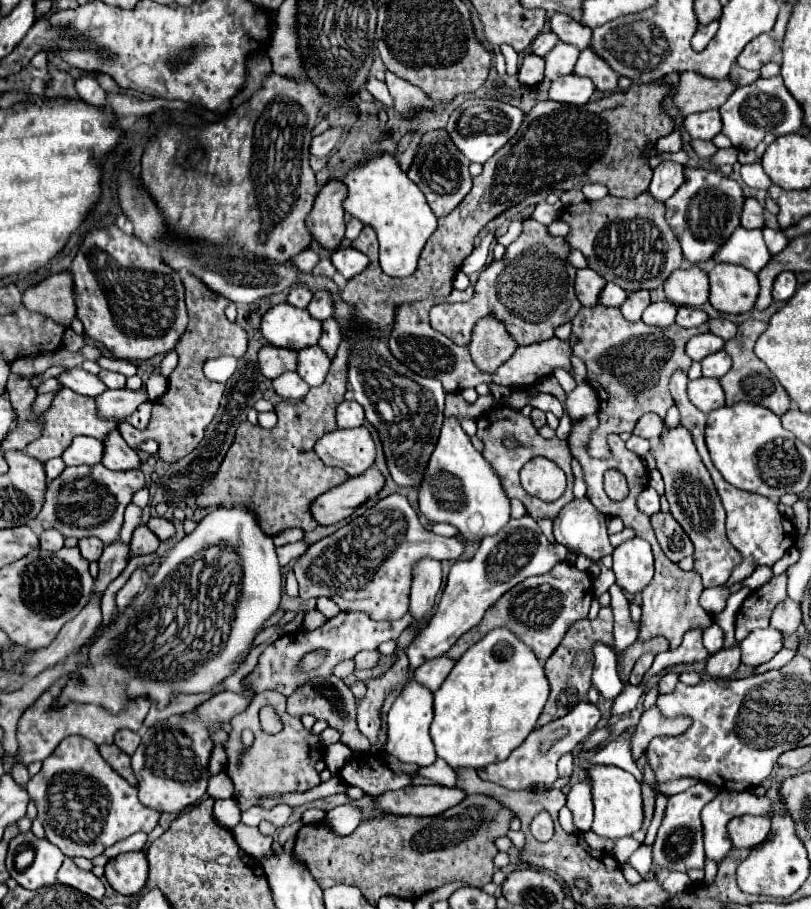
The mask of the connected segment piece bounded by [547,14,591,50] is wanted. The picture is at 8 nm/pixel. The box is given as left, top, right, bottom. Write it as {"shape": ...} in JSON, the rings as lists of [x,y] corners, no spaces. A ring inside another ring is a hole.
{"shape":[[[553,14],[549,20],[549,28],[559,36],[561,42],[573,44],[579,50],[585,50],[591,40],[591,30],[581,26],[577,20],[565,16],[565,14]]]}

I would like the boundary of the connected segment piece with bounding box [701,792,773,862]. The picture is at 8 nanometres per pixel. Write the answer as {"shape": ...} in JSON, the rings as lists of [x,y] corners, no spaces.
{"shape":[[[719,792],[701,810],[703,842],[707,858],[721,862],[731,850],[727,834],[727,822],[744,814],[771,814],[771,800],[767,796],[755,796],[751,792]]]}

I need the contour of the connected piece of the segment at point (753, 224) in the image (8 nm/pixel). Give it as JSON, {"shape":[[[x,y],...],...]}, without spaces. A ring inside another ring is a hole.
{"shape":[[[747,198],[743,206],[743,216],[741,216],[741,226],[747,230],[763,230],[765,228],[765,216],[763,216],[763,206],[755,198]]]}

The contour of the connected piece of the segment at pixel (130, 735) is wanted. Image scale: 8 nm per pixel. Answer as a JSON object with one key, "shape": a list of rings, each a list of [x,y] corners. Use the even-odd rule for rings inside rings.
{"shape":[[[123,728],[121,732],[117,732],[117,736],[115,736],[115,744],[125,754],[129,754],[129,756],[135,752],[135,748],[139,746],[139,742],[141,742],[141,734],[139,732],[129,732],[127,728]]]}

